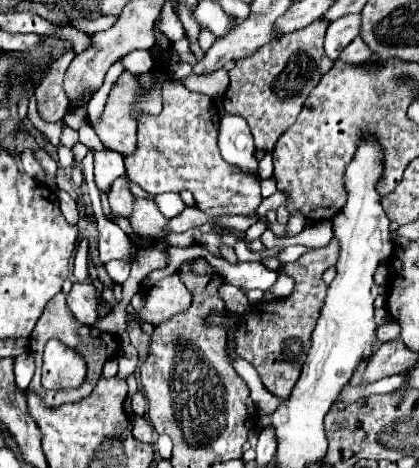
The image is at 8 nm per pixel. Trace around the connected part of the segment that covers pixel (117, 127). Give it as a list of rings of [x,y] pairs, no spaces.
[[[127,70],[119,76],[119,80],[115,82],[115,86],[113,86],[111,92],[109,92],[109,98],[107,98],[107,104],[105,104],[105,110],[103,110],[103,116],[101,116],[99,124],[93,126],[95,132],[97,132],[97,136],[99,136],[99,140],[101,140],[107,148],[111,148],[111,150],[115,150],[115,152],[119,152],[119,154],[123,154],[123,156],[129,156],[129,154],[133,154],[133,152],[137,150],[137,134],[135,134],[135,132],[137,132],[137,126],[135,126],[135,116],[133,116],[133,112],[159,114],[159,110],[161,110],[159,84],[163,82],[165,74],[163,74],[163,72],[155,72],[155,76],[157,76],[157,84],[155,84],[151,90],[145,90],[145,88],[137,82],[137,76],[129,74]]]

